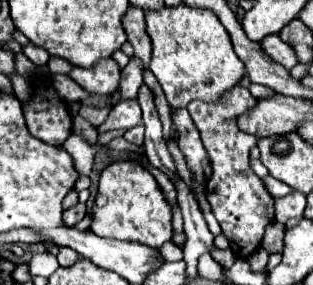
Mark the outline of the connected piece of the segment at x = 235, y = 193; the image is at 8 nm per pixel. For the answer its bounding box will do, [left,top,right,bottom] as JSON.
[188,86,274,258]

